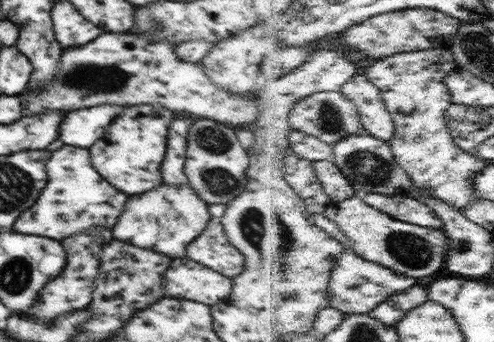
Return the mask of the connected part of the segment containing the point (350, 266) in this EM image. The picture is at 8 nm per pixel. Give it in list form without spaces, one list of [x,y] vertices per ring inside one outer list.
[[[318,213],[316,219],[319,225],[344,244],[345,252],[337,263],[332,276],[332,307],[340,309],[348,315],[373,314],[381,304],[391,299],[394,295],[409,291],[419,284],[419,280],[412,276],[395,272],[392,268],[379,264],[377,261],[367,260],[356,251],[353,240],[343,232],[336,220],[331,220],[325,213]]]

